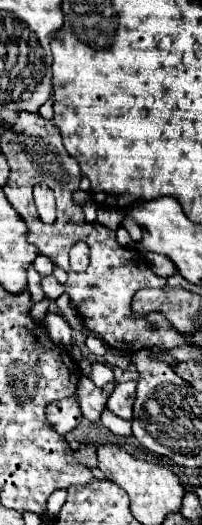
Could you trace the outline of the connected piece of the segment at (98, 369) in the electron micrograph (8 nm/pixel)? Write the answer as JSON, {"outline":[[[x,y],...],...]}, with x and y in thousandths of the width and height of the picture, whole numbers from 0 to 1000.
{"outline":[[[470,691],[470,695],[460,695],[450,726],[460,726],[480,737],[510,737],[520,730],[540,730],[540,726],[559,726],[559,722],[569,722],[559,699],[540,699],[540,695],[510,695],[510,691]]]}

